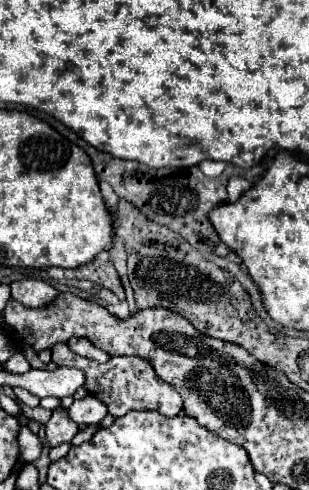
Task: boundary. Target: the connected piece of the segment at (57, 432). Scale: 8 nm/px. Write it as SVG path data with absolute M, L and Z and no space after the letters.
M56 408L52 412L52 418L46 424L46 440L50 446L60 446L64 442L70 442L78 434L78 426L68 420L66 410Z

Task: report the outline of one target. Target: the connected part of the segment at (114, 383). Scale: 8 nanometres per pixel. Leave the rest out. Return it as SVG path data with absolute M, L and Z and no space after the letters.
M56 344L56 348L52 348L52 362L56 362L58 366L74 366L82 370L86 374L84 388L92 396L102 400L108 408L108 414L112 414L114 418L120 418L130 410L156 410L166 418L174 418L182 410L180 394L168 382L160 380L146 360L114 356L106 364L96 364L94 360L76 356L66 344Z

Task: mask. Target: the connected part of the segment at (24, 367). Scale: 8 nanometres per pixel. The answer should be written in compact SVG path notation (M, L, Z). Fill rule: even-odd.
M16 352L8 362L6 362L6 368L10 370L10 372L14 372L14 374L22 374L22 372L28 372L28 360L24 358L24 354L20 354L20 352Z

